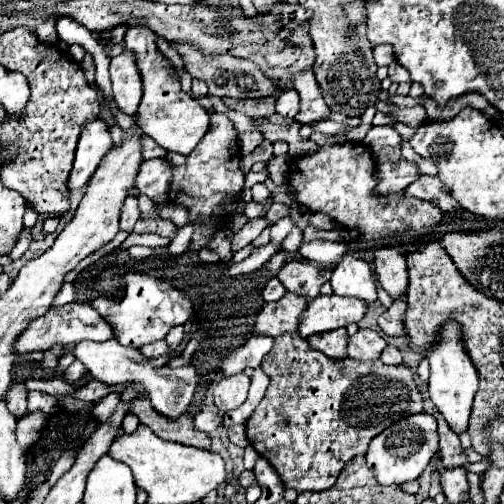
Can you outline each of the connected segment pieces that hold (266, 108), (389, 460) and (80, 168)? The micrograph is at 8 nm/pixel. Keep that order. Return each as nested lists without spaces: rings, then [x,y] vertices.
[[[268,96],[268,98],[260,98],[260,100],[236,100],[236,98],[224,98],[222,102],[230,108],[230,110],[238,110],[238,112],[244,112],[252,118],[268,118],[272,116],[276,110],[274,110],[274,96]]]
[[[420,412],[420,414],[408,416],[408,422],[404,426],[400,426],[398,430],[386,428],[384,432],[380,432],[370,442],[366,460],[368,460],[368,468],[374,472],[376,480],[382,486],[392,486],[392,484],[404,484],[404,482],[416,480],[424,472],[424,468],[428,466],[428,462],[436,454],[436,450],[438,450],[436,420],[434,420],[434,416]]]
[[[96,118],[96,120],[84,124],[82,134],[80,134],[80,142],[76,148],[74,168],[72,168],[70,180],[68,180],[70,192],[86,186],[86,182],[96,172],[96,168],[100,166],[100,160],[108,154],[110,148],[112,148],[110,128],[104,120]]]

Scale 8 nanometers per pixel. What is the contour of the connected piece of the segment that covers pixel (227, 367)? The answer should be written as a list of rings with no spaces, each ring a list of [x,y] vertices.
[[[252,336],[244,346],[236,348],[232,354],[228,354],[220,364],[222,376],[232,376],[238,372],[244,372],[246,368],[258,368],[262,358],[270,352],[274,340],[270,336]]]

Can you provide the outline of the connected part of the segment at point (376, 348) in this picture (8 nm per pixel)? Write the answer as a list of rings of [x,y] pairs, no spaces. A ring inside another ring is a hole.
[[[358,330],[350,336],[348,342],[348,356],[354,360],[376,360],[386,348],[386,340],[374,330]]]

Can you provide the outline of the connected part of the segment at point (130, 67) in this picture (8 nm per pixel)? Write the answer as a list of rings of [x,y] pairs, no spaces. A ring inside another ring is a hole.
[[[130,52],[112,58],[110,80],[112,80],[112,96],[118,110],[128,116],[136,116],[142,98],[142,80],[140,74],[136,72],[136,58],[130,56]]]

